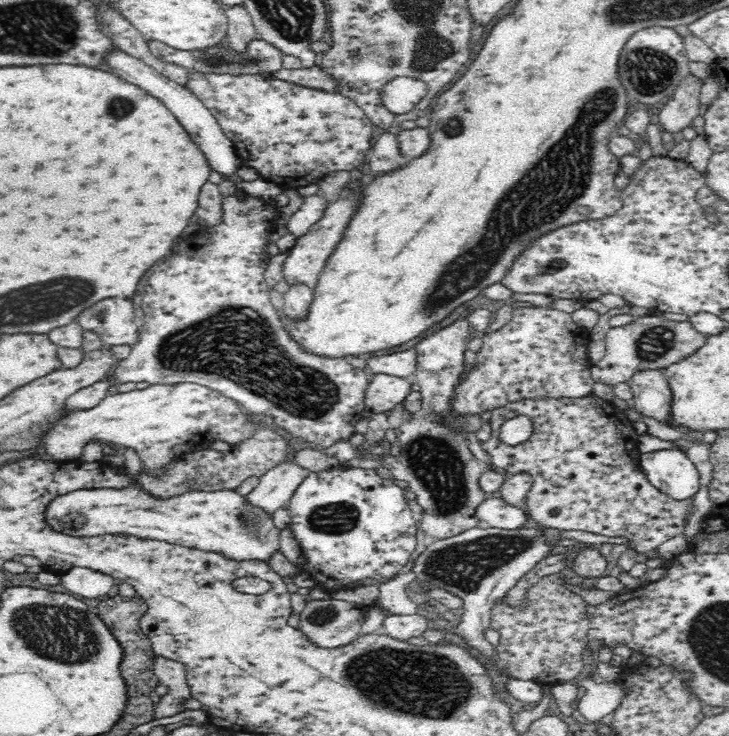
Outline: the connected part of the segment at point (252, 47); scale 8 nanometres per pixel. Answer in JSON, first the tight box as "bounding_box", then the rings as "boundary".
{"bounding_box":[147,38,283,78],"boundary":[[[260,38],[250,42],[247,51],[241,53],[234,53],[232,49],[223,45],[210,47],[206,51],[179,51],[175,48],[168,47],[167,44],[159,43],[152,39],[149,39],[147,43],[149,44],[150,52],[153,52],[154,56],[157,56],[160,60],[170,64],[178,64],[190,71],[197,70],[198,72],[216,72],[234,75],[257,73],[271,78],[273,72],[278,72],[283,67],[283,52],[273,44],[263,41]]]}

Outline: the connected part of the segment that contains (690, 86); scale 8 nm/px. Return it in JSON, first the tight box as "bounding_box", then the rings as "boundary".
{"bounding_box":[659,75,702,132],"boundary":[[[688,75],[681,80],[674,94],[659,113],[659,126],[662,131],[680,132],[691,126],[692,120],[702,115],[699,92],[702,81],[696,75]]]}

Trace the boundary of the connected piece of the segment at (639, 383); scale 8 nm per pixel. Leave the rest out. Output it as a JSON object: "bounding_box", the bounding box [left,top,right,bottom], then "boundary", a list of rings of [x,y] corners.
{"bounding_box":[630,369,672,422],"boundary":[[[663,369],[637,372],[630,380],[632,405],[643,416],[662,422],[671,412],[672,391]]]}

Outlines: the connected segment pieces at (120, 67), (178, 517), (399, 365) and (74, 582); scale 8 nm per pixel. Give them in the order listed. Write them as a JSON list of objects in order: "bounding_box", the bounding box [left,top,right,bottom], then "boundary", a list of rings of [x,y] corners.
[{"bounding_box":[108,51,242,180],"boundary":[[[118,51],[116,54],[108,55],[109,68],[112,73],[122,77],[130,84],[139,86],[143,91],[146,91],[161,103],[164,103],[166,108],[180,120],[180,124],[190,132],[190,136],[194,136],[194,142],[196,142],[198,148],[202,148],[202,152],[206,154],[208,164],[212,166],[212,170],[218,172],[226,179],[236,180],[235,172],[242,163],[235,154],[233,144],[224,135],[216,117],[190,89],[178,84],[177,81],[170,80],[155,68],[148,66],[140,59],[126,54],[124,51]]]},{"bounding_box":[48,487,280,563],"boundary":[[[126,487],[125,490],[92,489],[77,490],[68,495],[59,496],[49,504],[48,521],[58,532],[70,536],[98,536],[106,533],[126,532],[142,538],[164,541],[183,547],[206,552],[216,552],[234,562],[272,563],[274,554],[280,554],[280,531],[272,521],[272,512],[266,512],[256,504],[250,504],[245,496],[236,491],[204,492],[194,491],[177,498],[154,500],[143,494],[138,487]]]},{"bounding_box":[367,348,417,379],"boundary":[[[415,348],[367,358],[368,371],[399,376],[403,379],[412,379],[416,367],[417,352]]]},{"bounding_box":[59,566,117,598],"boundary":[[[74,566],[68,572],[61,574],[59,584],[62,584],[70,594],[78,598],[98,598],[109,594],[110,588],[117,581],[104,572],[84,568],[84,566]]]}]

